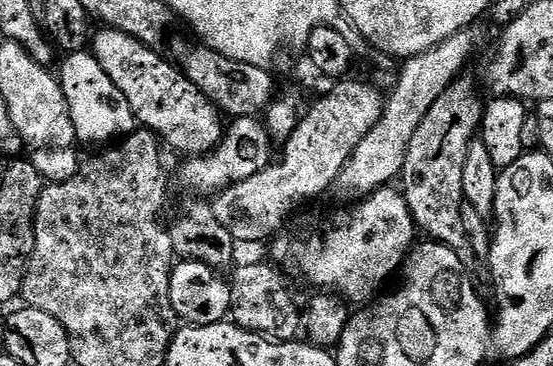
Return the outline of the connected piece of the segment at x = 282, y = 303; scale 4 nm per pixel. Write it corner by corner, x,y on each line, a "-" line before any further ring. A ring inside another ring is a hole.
245,263
234,273
233,279
231,275
227,287
231,297
229,315
232,322
245,331
253,331
279,343
288,343
298,338
297,330
298,333
302,330
303,315
299,309
297,312
297,303
285,284
286,276
276,266
266,263

